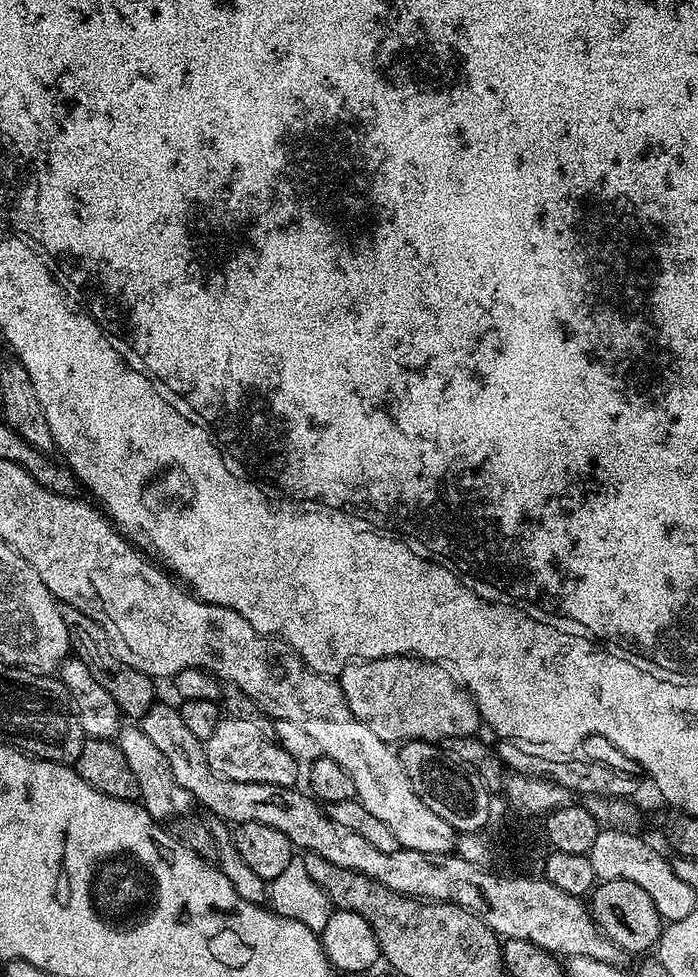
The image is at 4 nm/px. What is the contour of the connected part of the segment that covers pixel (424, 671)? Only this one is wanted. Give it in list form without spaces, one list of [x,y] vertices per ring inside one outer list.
[[[387,656],[381,660],[361,660],[347,664],[338,673],[338,683],[354,718],[366,722],[378,738],[389,742],[405,740],[430,740],[443,742],[452,736],[471,736],[479,733],[482,728],[480,710],[471,695],[465,693],[443,672],[441,665],[411,656]]]

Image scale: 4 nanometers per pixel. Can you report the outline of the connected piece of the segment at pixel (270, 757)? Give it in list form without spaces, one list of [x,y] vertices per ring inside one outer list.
[[[233,716],[222,718],[218,730],[210,734],[206,742],[208,761],[217,776],[234,782],[258,782],[277,784],[280,788],[293,787],[296,775],[301,775],[301,765],[269,733],[264,732],[257,722],[246,722]]]

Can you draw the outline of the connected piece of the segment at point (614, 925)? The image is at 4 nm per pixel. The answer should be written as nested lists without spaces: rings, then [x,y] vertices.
[[[610,879],[597,883],[590,893],[590,911],[592,920],[604,936],[625,953],[651,951],[659,943],[664,929],[664,921],[650,894],[628,879]]]

